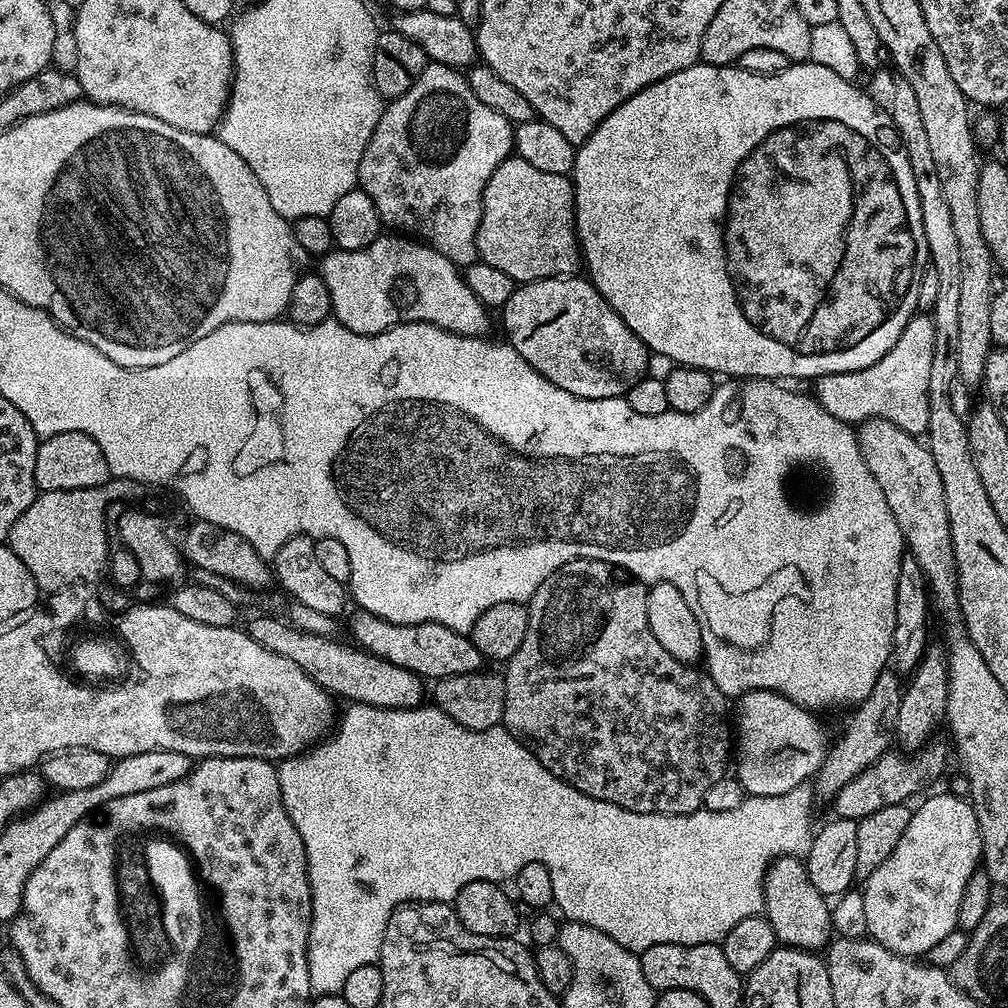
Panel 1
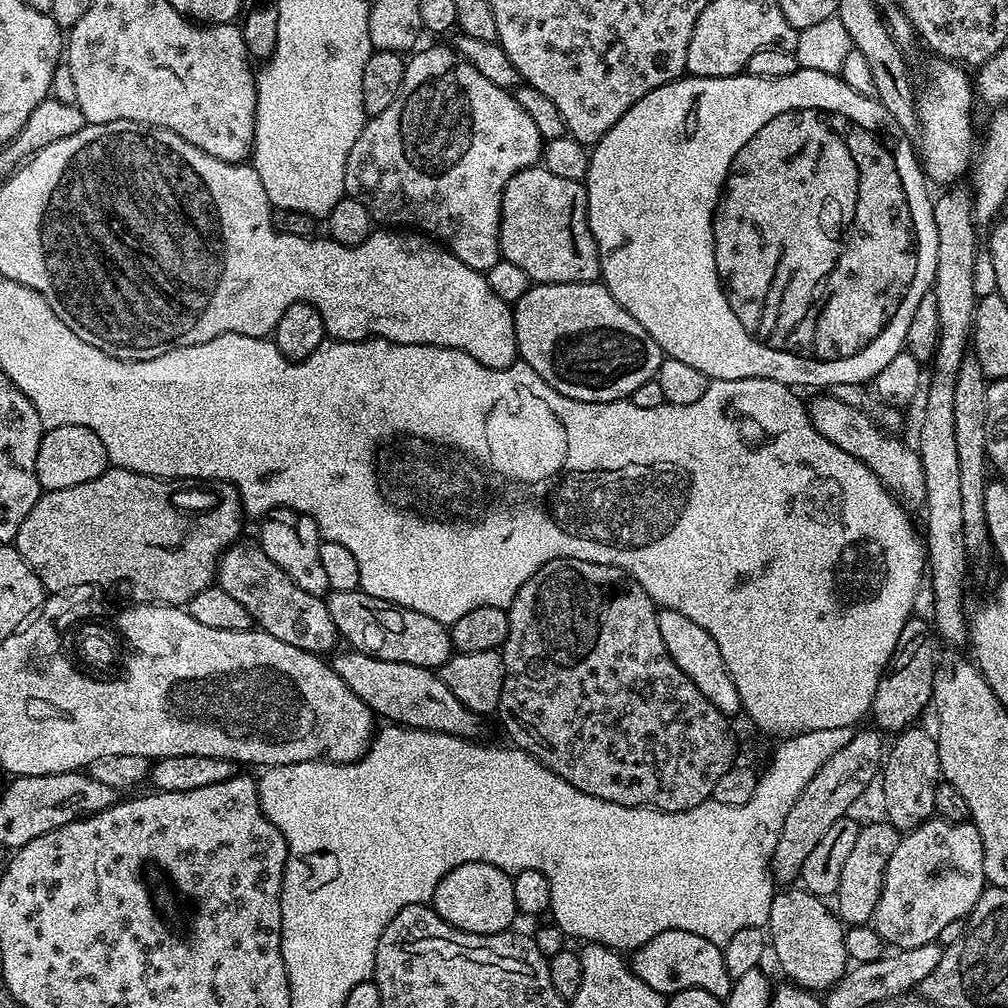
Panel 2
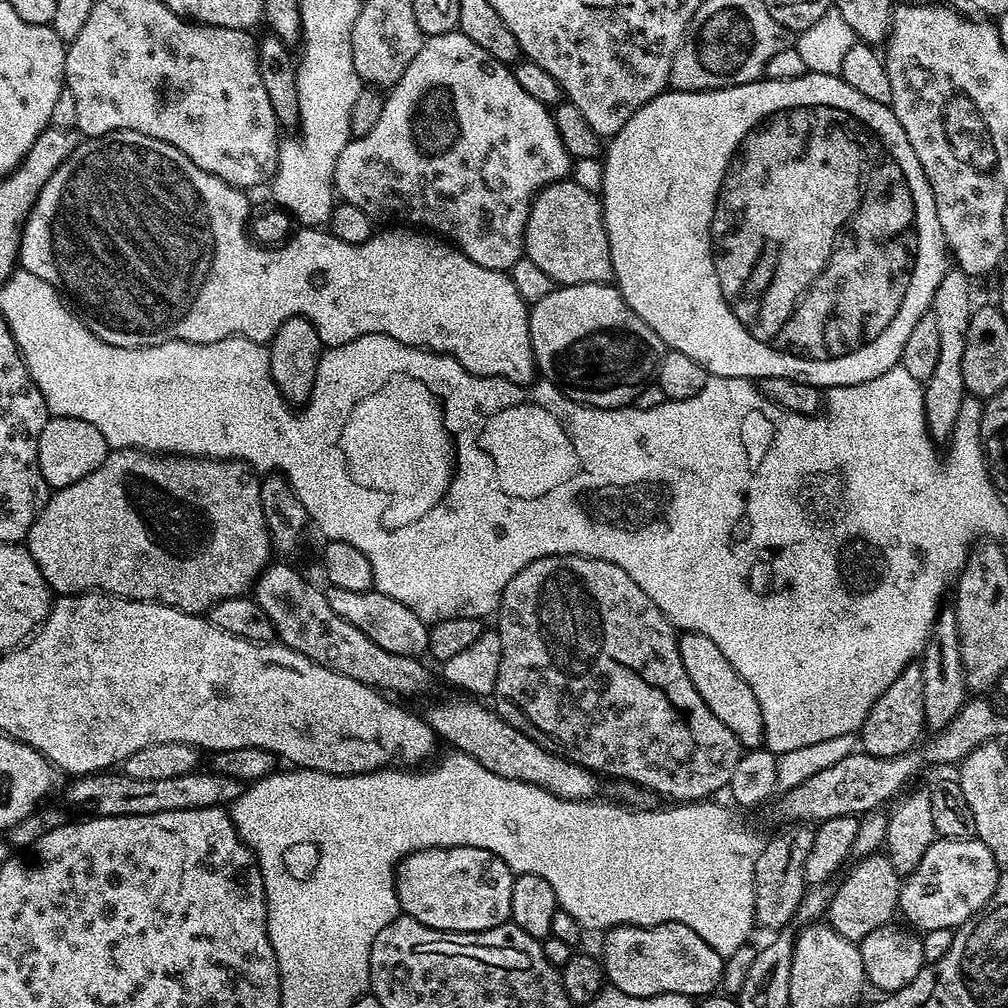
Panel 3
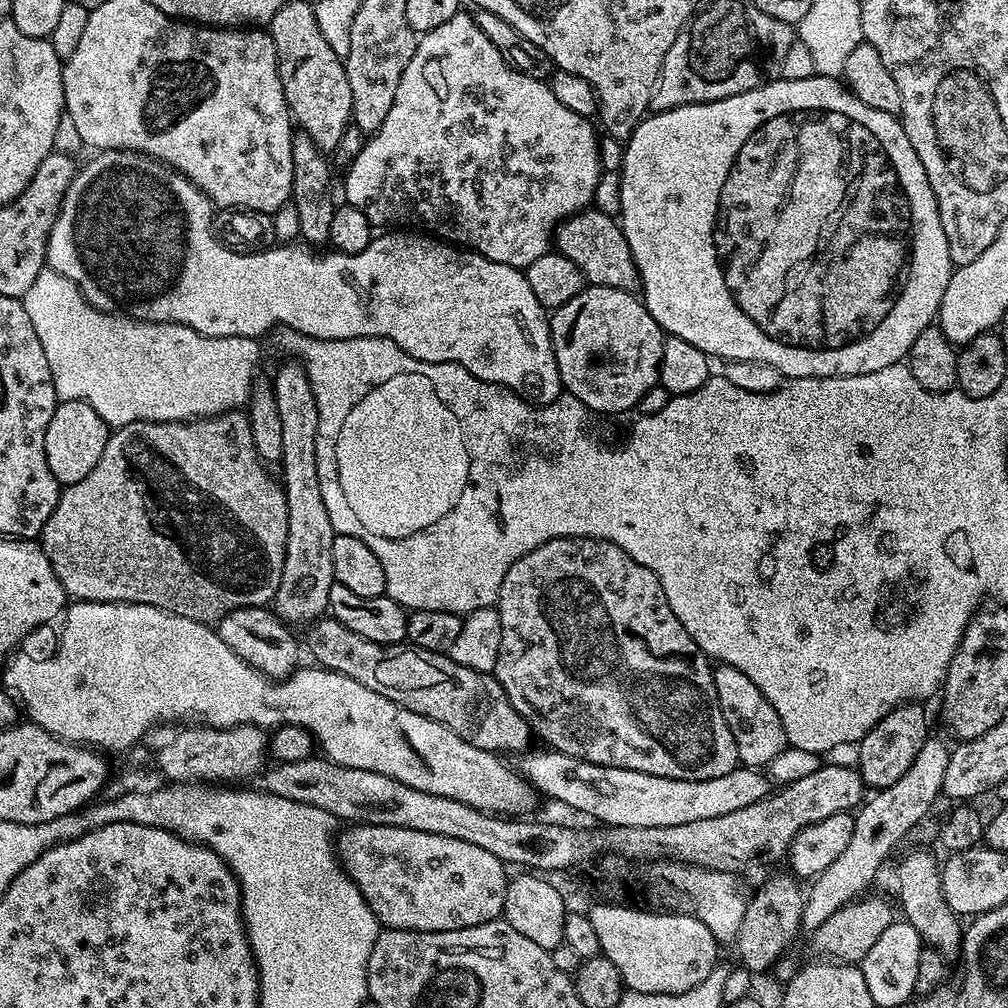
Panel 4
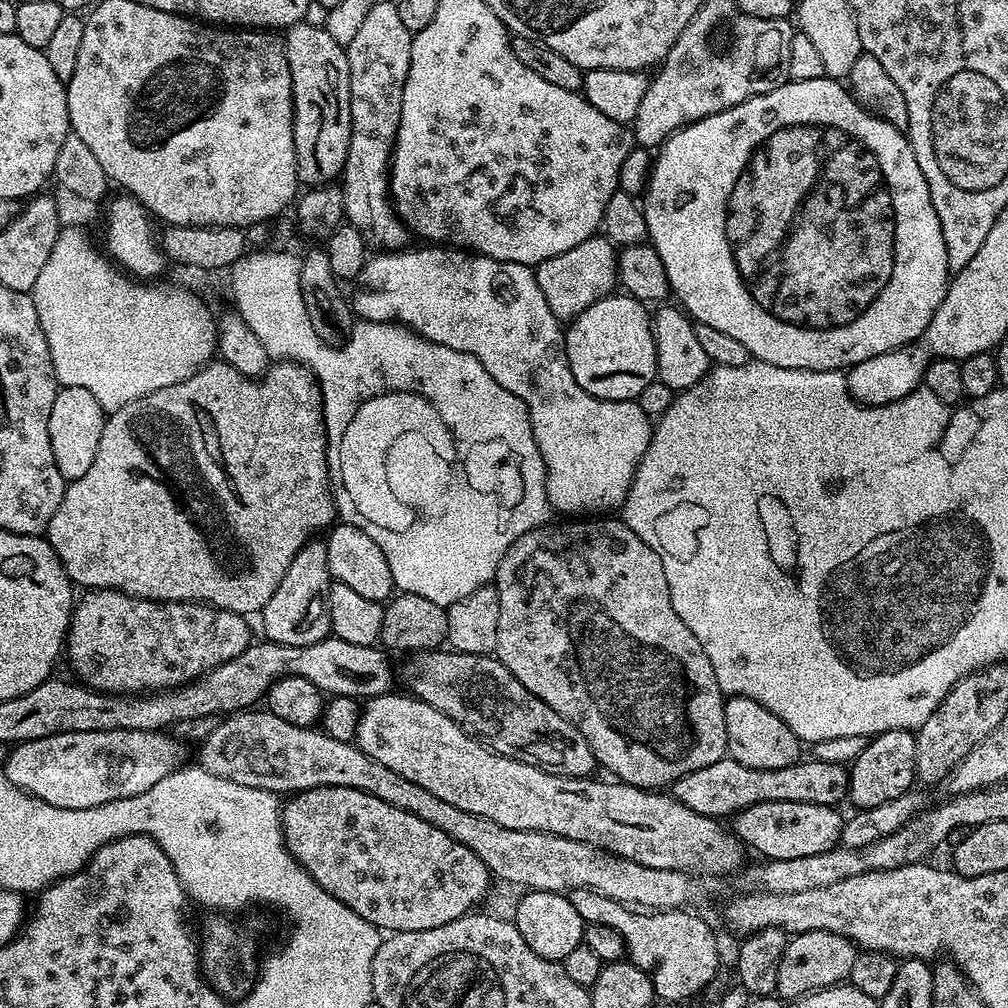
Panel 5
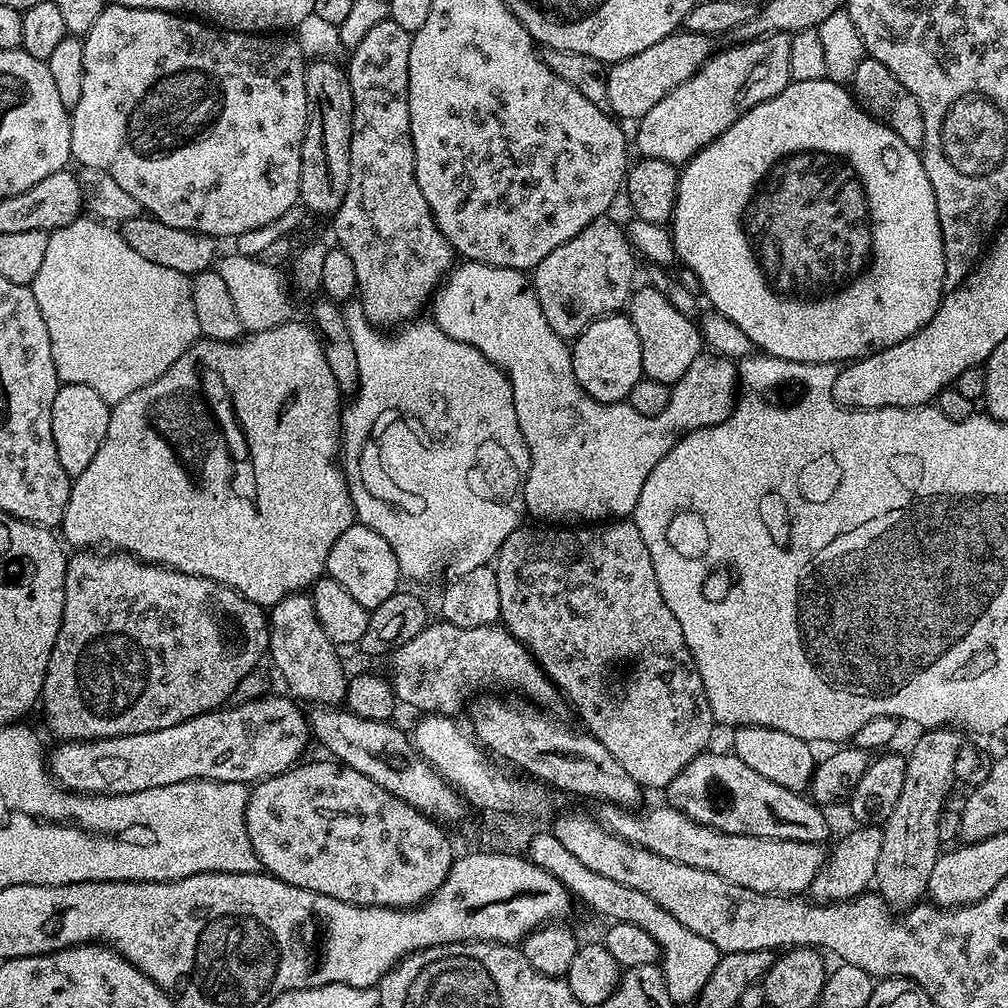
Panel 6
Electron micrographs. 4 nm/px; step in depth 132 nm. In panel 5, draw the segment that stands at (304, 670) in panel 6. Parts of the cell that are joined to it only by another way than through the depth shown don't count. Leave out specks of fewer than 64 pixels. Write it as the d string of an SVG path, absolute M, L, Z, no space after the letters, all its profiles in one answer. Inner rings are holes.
M313 538L294 554L290 570L278 582L278 590L262 609L264 632L269 641L286 646L310 646L319 640L327 640L332 623L328 617L328 589L333 583L330 566L326 562L324 540Z

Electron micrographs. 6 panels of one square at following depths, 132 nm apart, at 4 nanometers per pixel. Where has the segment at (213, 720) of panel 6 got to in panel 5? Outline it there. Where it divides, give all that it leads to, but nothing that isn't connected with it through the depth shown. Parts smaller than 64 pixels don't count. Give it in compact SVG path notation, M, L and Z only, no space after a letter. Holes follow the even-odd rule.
M102 730L101 732L63 732L50 738L22 740L11 749L2 768L2 774L23 792L50 806L82 810L90 806L102 806L118 798L130 798L134 794L146 794L150 786L162 782L171 772L185 763L185 745L167 731L146 730Z

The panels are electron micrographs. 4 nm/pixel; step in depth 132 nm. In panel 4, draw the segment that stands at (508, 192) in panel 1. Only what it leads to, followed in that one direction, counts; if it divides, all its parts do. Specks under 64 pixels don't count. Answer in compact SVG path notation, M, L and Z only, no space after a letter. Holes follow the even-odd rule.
M594 206L583 212L575 212L568 220L563 220L554 233L555 251L562 253L584 275L592 286L617 288L623 292L635 293L640 288L640 275L636 269L634 256L626 242L626 234L613 217L602 214Z

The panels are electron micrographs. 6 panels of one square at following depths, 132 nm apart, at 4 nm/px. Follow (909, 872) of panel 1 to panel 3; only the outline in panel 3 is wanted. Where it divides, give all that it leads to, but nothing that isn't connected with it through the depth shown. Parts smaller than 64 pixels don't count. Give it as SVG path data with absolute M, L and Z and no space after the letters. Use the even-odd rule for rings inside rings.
M938 838L922 854L922 862L913 872L903 877L900 885L899 915L909 920L907 923L921 933L939 928L957 929L994 894L1000 884L1001 865L996 863L982 841L969 839Z

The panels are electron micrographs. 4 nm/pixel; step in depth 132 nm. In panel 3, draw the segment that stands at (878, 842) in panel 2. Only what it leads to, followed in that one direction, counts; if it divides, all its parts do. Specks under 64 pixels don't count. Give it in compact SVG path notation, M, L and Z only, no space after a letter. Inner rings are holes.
M886 854L861 856L855 862L856 868L849 867L843 873L844 881L831 893L826 920L842 938L859 942L870 934L870 930L878 930L893 919L892 915L897 915L902 876L894 870Z

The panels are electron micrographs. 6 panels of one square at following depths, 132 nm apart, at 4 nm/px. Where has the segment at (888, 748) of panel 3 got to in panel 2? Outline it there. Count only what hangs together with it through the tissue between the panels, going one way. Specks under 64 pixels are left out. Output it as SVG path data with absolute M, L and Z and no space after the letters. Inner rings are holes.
M920 614L902 626L902 637L897 651L886 675L878 682L878 690L872 699L870 720L881 733L899 734L905 728L915 725L916 720L932 703L932 687L936 677L938 659L936 648L932 645L934 629L927 619Z

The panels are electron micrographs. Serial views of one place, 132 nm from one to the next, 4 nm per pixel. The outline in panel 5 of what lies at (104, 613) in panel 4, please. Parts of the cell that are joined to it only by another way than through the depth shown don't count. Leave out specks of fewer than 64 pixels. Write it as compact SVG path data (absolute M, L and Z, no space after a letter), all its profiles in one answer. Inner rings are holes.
M411 694L396 695L374 696L363 705L355 743L394 774L410 778L458 810L490 818L510 830L549 832L607 848L650 870L678 870L713 878L739 873L745 867L745 845L725 825L724 829L719 819L690 810L670 794L538 770L484 748L434 706Z

